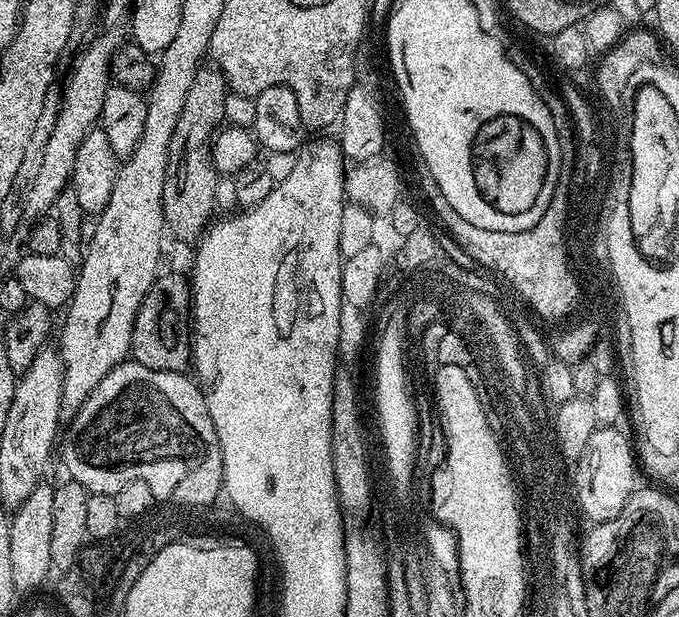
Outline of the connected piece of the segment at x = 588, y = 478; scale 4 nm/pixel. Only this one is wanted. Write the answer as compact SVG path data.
M616 426L597 427L596 432L590 434L590 442L576 468L575 503L592 524L601 524L610 518L618 518L618 514L622 514L622 506L626 506L626 502L638 487L638 456L629 433L627 436L626 433L619 432L620 430Z

